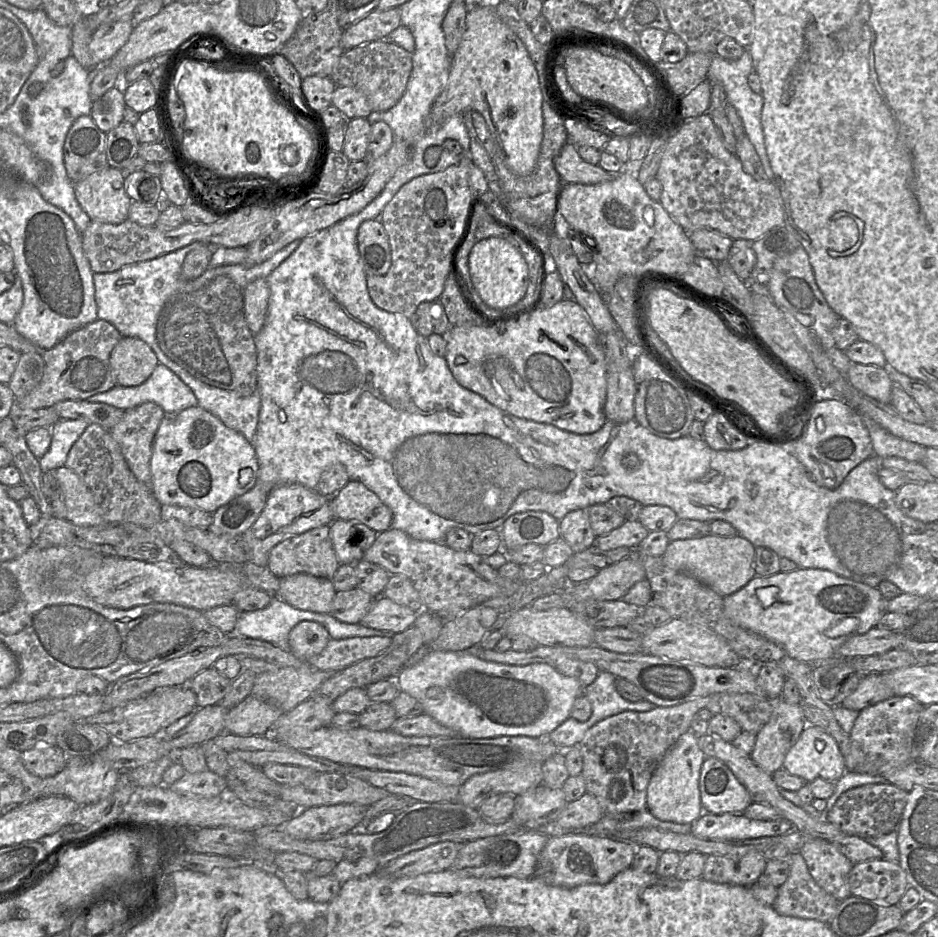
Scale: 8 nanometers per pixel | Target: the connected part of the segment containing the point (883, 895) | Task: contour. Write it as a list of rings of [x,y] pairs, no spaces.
[[[884,858],[853,865],[849,875],[851,895],[869,899],[880,906],[897,905],[909,884],[899,863]]]

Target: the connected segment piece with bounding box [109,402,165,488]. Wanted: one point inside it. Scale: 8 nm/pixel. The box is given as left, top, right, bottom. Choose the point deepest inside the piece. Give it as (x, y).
(135, 432)

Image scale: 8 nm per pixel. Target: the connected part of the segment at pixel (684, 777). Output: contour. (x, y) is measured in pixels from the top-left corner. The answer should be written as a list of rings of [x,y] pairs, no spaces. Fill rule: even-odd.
[[[689,730],[666,752],[655,769],[647,788],[647,810],[662,821],[693,824],[703,814],[699,778],[706,756],[698,745],[698,736]]]

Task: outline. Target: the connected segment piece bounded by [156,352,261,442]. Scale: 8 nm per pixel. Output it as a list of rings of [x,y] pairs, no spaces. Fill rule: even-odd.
[[[157,352],[156,356],[161,364],[173,371],[185,384],[187,384],[192,389],[200,407],[217,416],[229,428],[243,434],[248,441],[253,442],[261,407],[258,383],[257,391],[249,396],[241,396],[227,389],[222,389],[202,382],[201,380],[192,376],[172,359],[170,359],[164,352]]]

